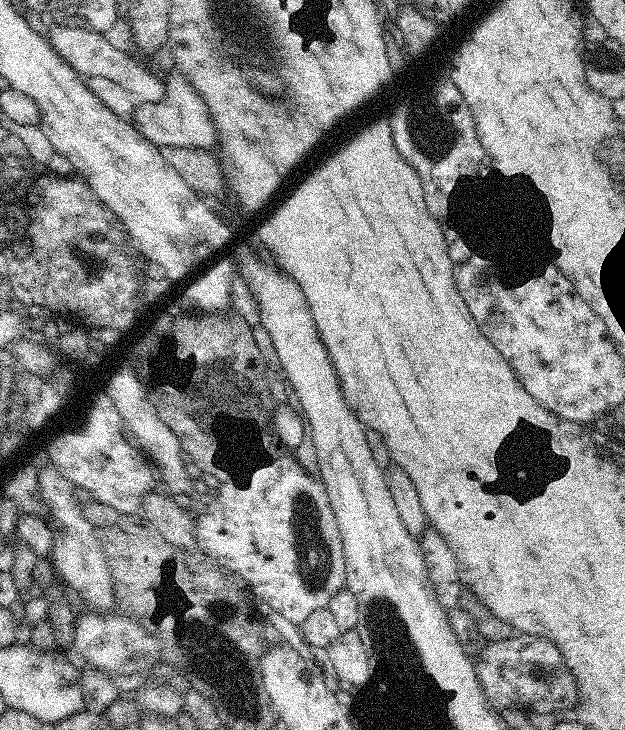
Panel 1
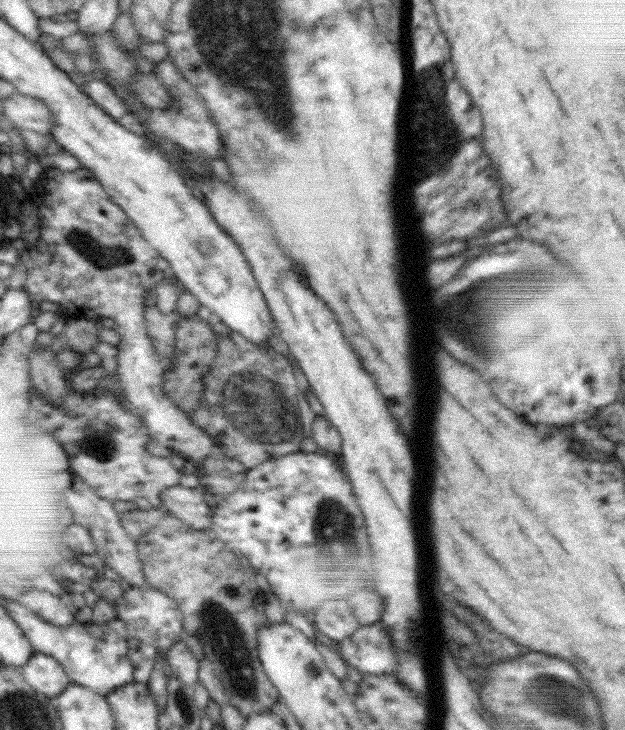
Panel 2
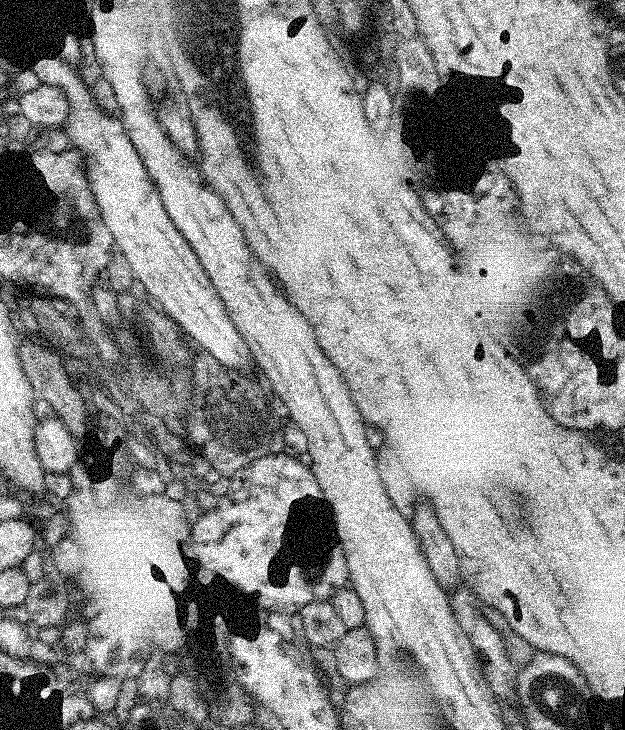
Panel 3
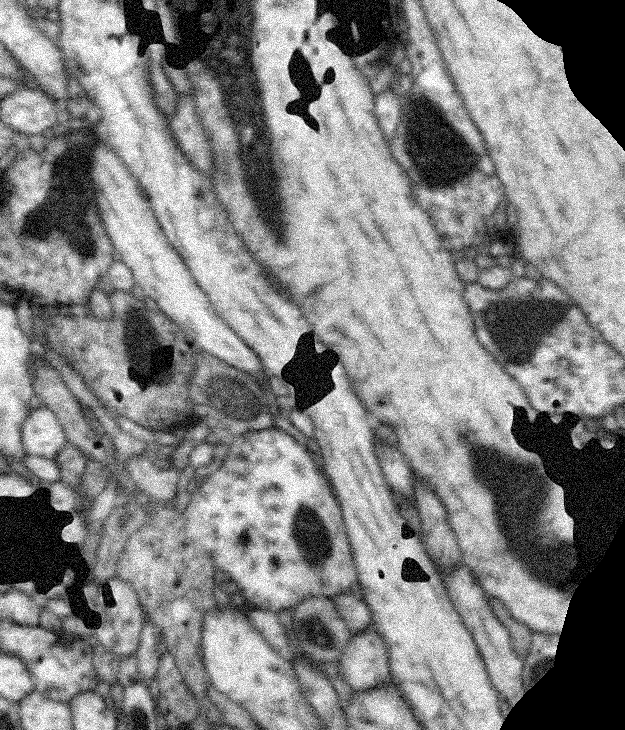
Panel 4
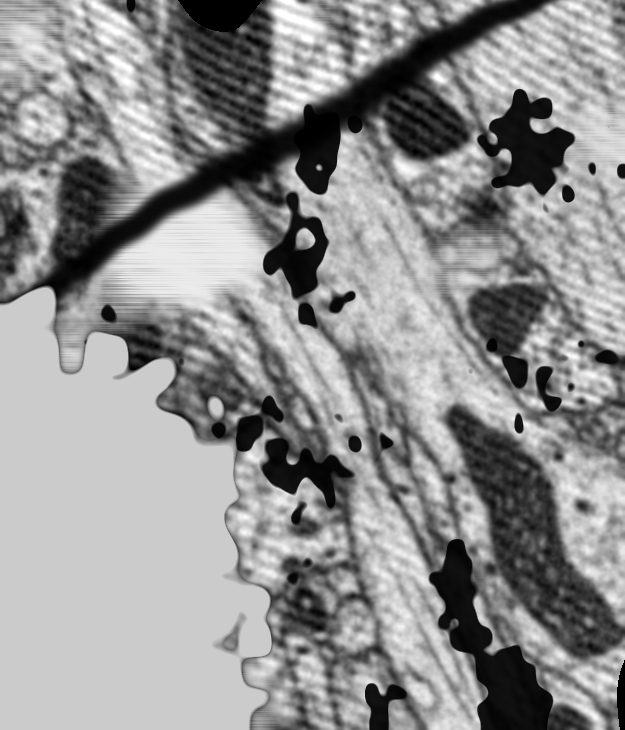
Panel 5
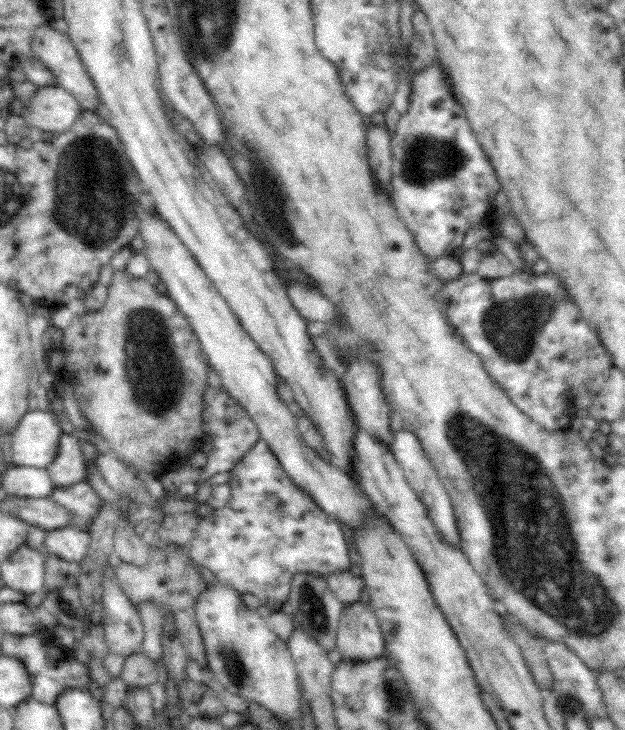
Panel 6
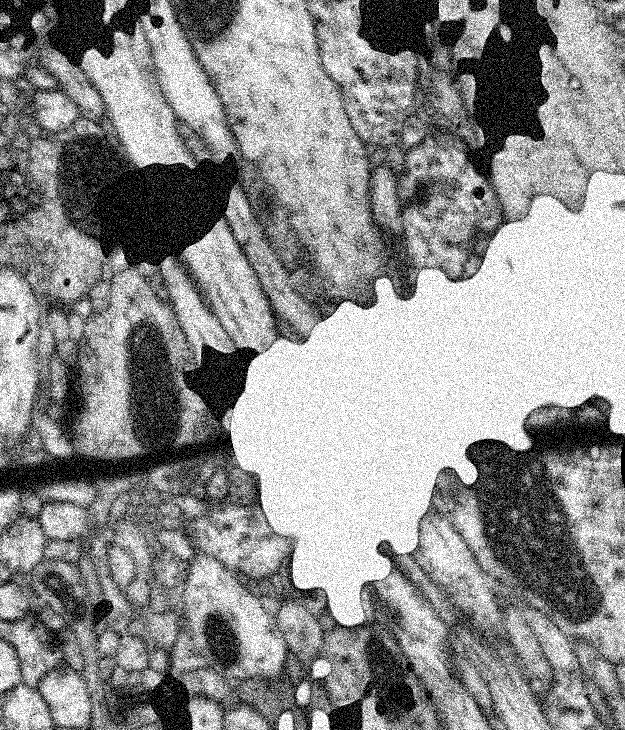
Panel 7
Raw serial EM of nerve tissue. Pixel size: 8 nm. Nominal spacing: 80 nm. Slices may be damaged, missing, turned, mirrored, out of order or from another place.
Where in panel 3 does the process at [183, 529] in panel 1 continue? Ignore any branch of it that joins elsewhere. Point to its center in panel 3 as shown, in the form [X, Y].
[161, 509]

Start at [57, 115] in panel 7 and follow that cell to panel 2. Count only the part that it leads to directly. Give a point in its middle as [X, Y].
[25, 112]

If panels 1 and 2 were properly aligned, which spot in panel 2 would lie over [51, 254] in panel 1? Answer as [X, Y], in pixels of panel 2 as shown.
[64, 248]

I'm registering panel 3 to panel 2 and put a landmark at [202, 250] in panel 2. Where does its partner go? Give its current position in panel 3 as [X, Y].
[156, 241]

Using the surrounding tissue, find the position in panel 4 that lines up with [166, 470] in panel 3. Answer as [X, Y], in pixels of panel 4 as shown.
[160, 442]

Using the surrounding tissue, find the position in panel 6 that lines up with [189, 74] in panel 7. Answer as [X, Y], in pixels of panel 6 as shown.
[187, 76]

